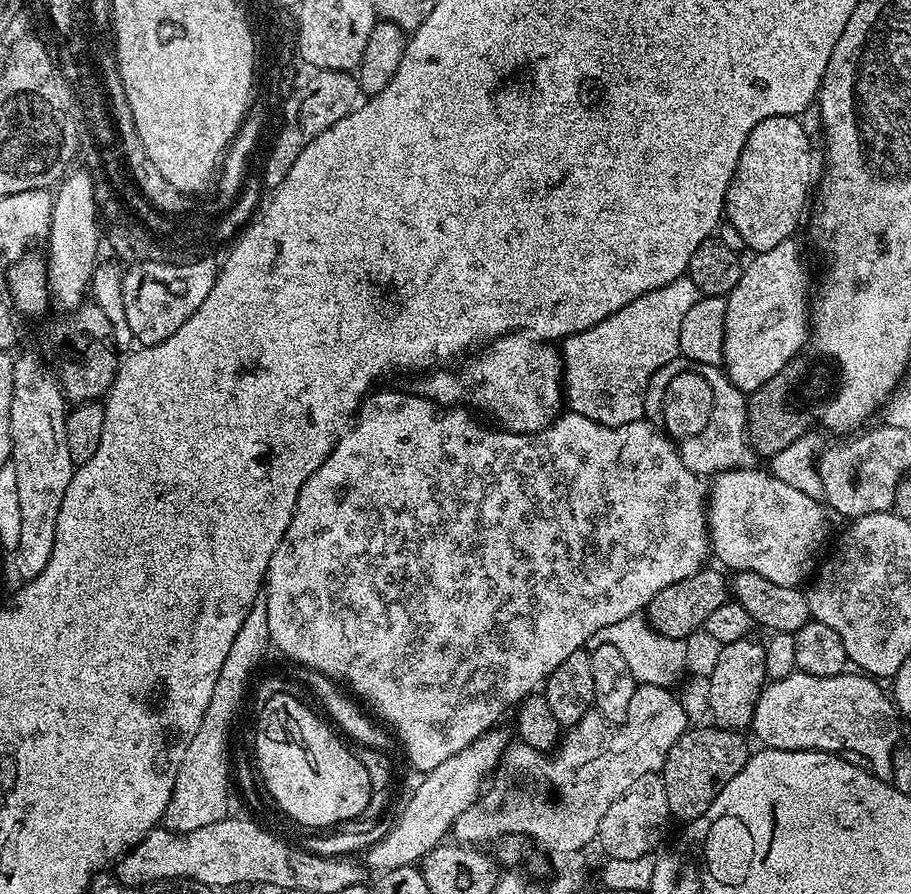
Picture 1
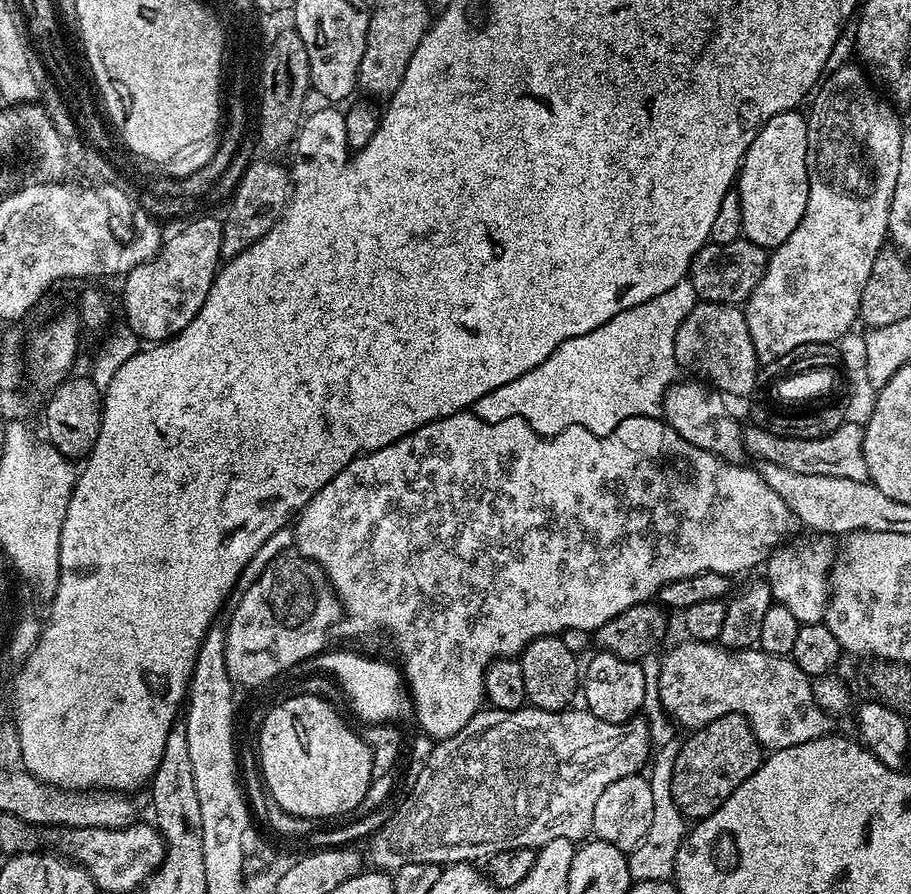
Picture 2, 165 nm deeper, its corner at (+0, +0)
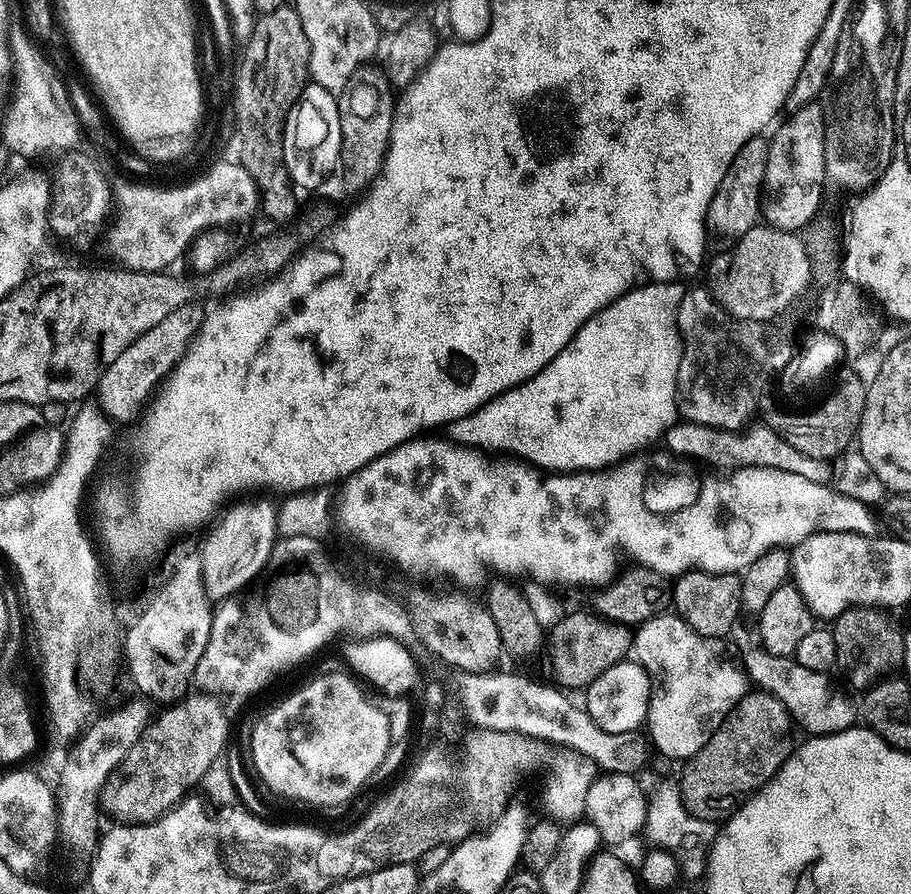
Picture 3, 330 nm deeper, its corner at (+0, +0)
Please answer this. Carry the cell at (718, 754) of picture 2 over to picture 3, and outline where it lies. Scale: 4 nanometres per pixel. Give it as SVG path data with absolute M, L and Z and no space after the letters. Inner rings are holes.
M745 691L744 697L728 711L724 721L713 728L710 742L706 742L706 746L702 746L702 750L698 750L698 754L694 754L683 765L684 773L678 779L678 787L688 812L700 820L713 822L720 822L731 816L752 793L759 792L767 780L774 778L786 758L790 758L794 747L792 730L794 731L792 716L778 698L766 691Z

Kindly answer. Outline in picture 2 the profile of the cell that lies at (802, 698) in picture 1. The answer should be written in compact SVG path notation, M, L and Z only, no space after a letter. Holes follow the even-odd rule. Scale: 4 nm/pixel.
M685 639L685 644L672 648L660 663L657 690L660 704L668 719L682 729L695 730L731 712L742 714L750 722L761 749L775 750L798 746L802 742L817 740L833 731L833 717L820 708L815 700L813 681L786 656L761 652L759 647L733 650L707 640Z

